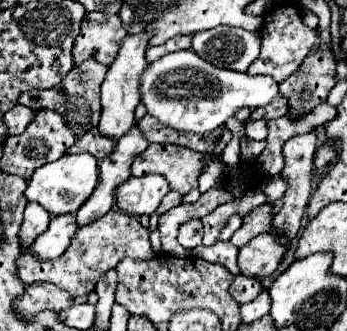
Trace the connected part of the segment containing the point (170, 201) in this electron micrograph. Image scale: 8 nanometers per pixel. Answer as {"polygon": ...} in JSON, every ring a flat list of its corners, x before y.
{"polygon":[[170,191,170,193,162,199,162,203,160,203,160,207,158,207,158,215,162,215,162,213,166,213,168,209,176,207,178,203,182,203,182,199,184,199,182,193,178,193,178,191]]}

